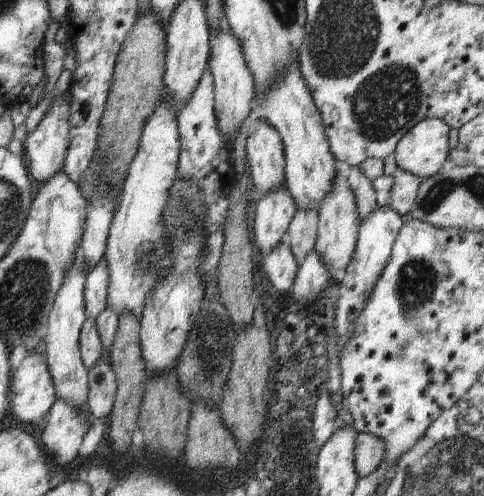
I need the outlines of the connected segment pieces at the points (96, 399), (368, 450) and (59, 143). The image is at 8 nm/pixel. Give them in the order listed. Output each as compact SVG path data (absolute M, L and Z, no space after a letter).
M97 362L87 369L89 411L96 418L107 419L117 396L117 377L111 364Z
M358 433L355 441L355 471L359 477L365 477L382 462L385 453L384 443L381 438L368 433Z
M62 94L51 102L46 116L40 121L36 130L28 134L23 144L24 157L28 164L29 175L34 180L35 188L40 188L47 180L63 170L68 147L70 146L69 130L69 104L66 96Z

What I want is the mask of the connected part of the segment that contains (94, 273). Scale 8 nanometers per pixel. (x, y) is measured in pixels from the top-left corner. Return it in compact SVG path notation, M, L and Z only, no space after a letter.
M102 257L98 264L87 274L84 289L87 316L94 320L107 307L108 279L107 263L105 258Z

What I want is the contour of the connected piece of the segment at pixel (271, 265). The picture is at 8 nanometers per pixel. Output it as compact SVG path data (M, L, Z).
M282 242L263 259L264 272L278 292L290 292L295 281L299 264L296 262L288 242Z

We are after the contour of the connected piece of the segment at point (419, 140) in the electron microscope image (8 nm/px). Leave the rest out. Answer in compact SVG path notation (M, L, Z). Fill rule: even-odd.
M436 117L417 122L395 146L394 158L400 171L430 178L442 170L449 158L448 131L445 121Z

